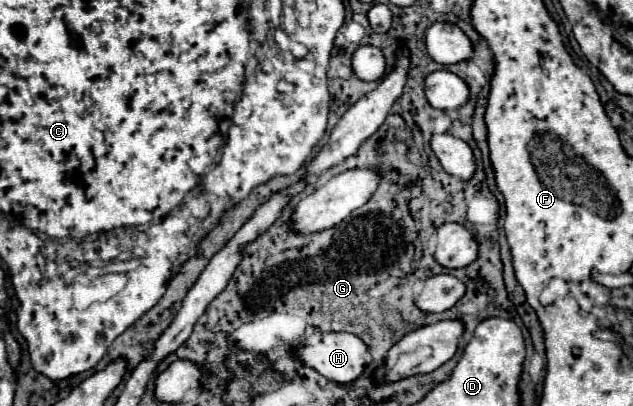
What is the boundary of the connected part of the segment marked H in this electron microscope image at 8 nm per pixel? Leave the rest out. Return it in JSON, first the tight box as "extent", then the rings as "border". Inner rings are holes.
{"extent":[290,332,368,384],"border":[[[326,332],[318,344],[300,344],[290,352],[304,366],[318,370],[322,376],[338,384],[356,380],[368,358],[366,344],[348,332]]]}

